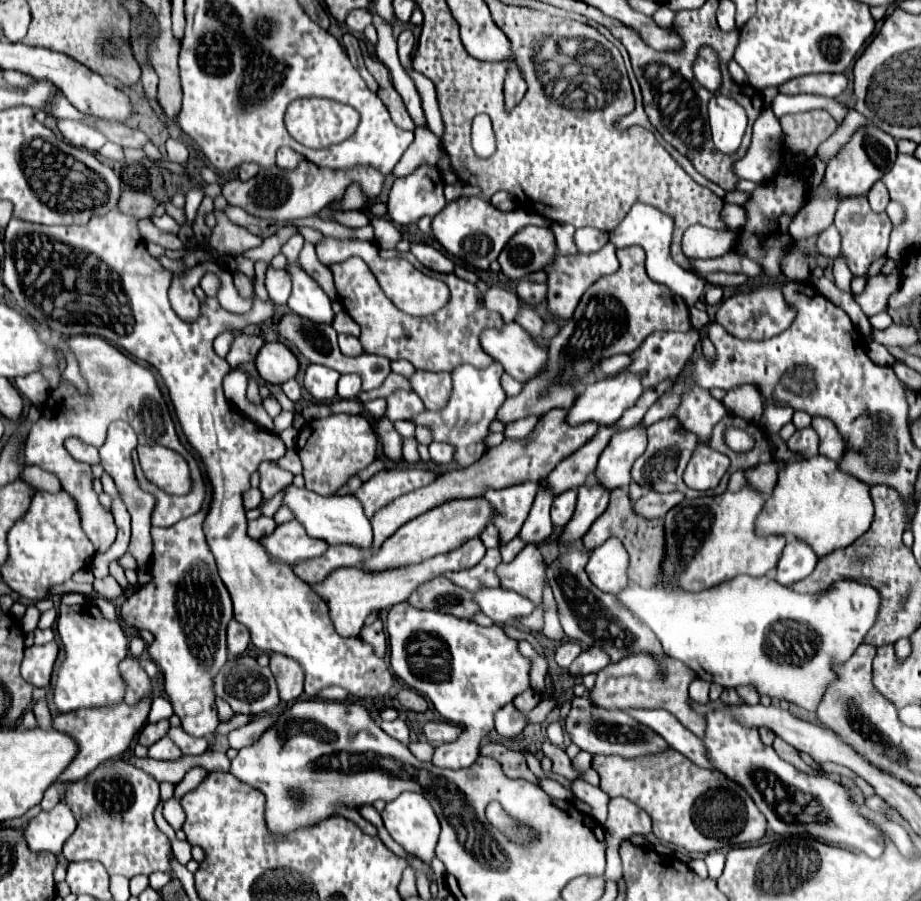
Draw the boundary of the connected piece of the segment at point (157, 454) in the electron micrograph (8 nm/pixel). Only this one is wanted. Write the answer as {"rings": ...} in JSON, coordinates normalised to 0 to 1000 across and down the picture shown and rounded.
{"rings":[[[162,494],[162,496],[149,496],[153,518],[162,534],[179,543],[188,549],[201,549],[203,543],[207,543],[205,532],[205,518],[197,505],[192,505],[188,498],[175,496],[175,494]]]}

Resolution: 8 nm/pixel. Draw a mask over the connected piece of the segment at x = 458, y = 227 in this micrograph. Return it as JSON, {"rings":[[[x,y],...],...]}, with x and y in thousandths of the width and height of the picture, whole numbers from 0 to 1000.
{"rings":[[[501,219],[496,223],[485,225],[483,232],[479,232],[470,241],[468,254],[470,254],[472,265],[481,272],[481,276],[485,281],[490,281],[492,285],[505,290],[507,294],[511,294],[516,299],[531,299],[531,292],[540,287],[540,283],[544,281],[548,270],[557,263],[557,259],[561,259],[570,250],[594,252],[596,245],[585,241],[583,236],[574,236],[570,232],[559,232],[559,234],[546,236],[546,234],[540,234],[531,223],[527,223],[522,219]]]}

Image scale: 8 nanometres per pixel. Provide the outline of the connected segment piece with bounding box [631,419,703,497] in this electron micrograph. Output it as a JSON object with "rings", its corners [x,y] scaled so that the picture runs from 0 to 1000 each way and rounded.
{"rings":[[[720,465],[720,467],[709,469],[702,476],[702,498],[687,516],[687,523],[685,523],[687,534],[696,541],[702,541],[702,543],[709,543],[716,547],[739,545],[739,547],[744,547],[744,552],[763,549],[761,545],[746,543],[746,538],[742,534],[742,523],[744,523],[746,512],[752,505],[755,496],[757,496],[757,485],[752,485],[752,481],[744,481],[744,476],[739,476],[733,465]]]}

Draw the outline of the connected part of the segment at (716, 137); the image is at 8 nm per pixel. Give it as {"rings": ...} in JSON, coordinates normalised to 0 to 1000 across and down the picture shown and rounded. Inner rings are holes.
{"rings":[[[775,105],[769,115],[769,135],[776,161],[794,170],[806,156],[812,131],[808,120],[799,112],[785,105]]]}

